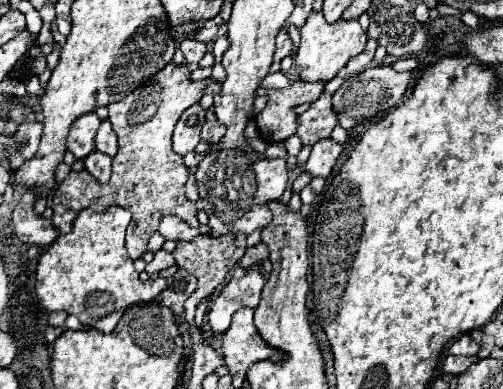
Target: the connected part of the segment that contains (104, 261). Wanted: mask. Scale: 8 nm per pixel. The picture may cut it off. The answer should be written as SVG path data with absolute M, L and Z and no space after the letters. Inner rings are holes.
M108 207L104 213L84 209L68 235L60 235L40 257L36 269L36 295L46 311L66 311L76 315L82 325L110 333L122 313L136 303L154 301L164 289L166 279L156 277L148 283L138 279L134 261L126 253L124 233L132 215L122 207Z

